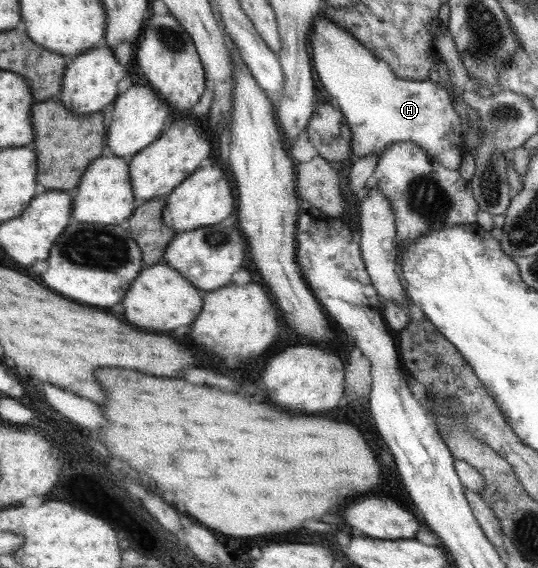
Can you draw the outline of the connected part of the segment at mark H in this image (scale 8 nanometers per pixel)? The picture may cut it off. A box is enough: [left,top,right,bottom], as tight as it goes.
[311,16,464,169]

